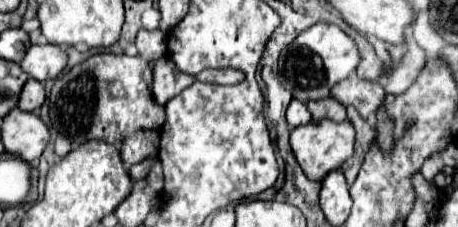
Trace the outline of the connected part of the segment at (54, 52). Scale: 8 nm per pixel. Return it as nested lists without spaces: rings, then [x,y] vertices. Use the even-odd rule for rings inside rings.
[[[30,45],[20,67],[34,79],[56,79],[68,63],[68,55],[58,45]]]

